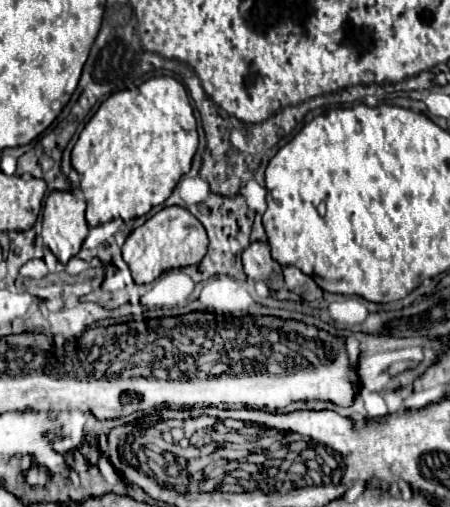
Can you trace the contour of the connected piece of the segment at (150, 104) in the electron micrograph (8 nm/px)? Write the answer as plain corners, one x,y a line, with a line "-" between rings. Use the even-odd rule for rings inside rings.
153,77
138,88
117,91
107,97
81,131
71,153
71,163
81,177
81,191
87,201
89,227
97,227
119,217
123,221
137,219
141,215
147,215
153,207
165,203
165,199
173,193
177,181
185,173
189,173
197,143
199,135
193,107
189,103
185,87
177,79

